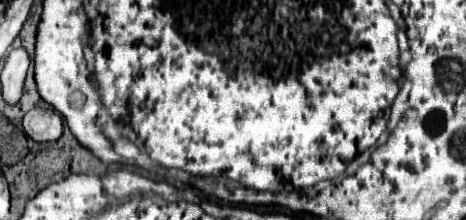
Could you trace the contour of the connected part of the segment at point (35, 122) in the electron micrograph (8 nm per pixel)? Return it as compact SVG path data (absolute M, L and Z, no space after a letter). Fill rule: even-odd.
M33 108L23 118L25 134L35 142L53 142L63 134L63 122L53 110Z

